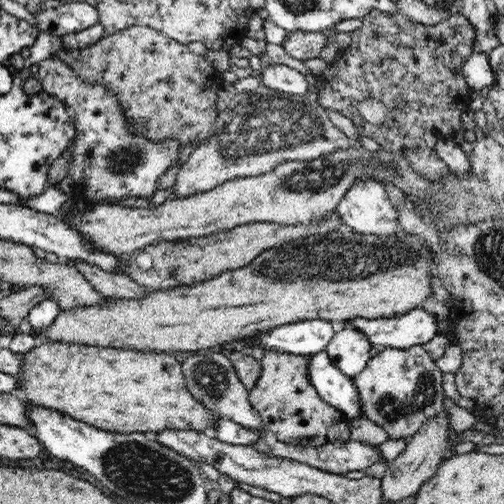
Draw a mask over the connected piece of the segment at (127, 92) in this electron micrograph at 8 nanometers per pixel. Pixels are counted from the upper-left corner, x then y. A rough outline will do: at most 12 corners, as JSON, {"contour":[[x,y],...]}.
{"contour":[[149,26],[60,59],[135,136],[212,138],[221,73]]}

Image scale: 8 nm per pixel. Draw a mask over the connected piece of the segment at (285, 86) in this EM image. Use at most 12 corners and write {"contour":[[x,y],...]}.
{"contour":[[285,64],[262,69],[266,87],[309,96],[306,75]]}

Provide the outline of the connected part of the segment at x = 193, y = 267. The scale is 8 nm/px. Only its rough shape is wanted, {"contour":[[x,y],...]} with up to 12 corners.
{"contour":[[251,223],[198,238],[160,240],[141,271],[124,271],[150,290],[208,281],[260,252],[340,226]]}

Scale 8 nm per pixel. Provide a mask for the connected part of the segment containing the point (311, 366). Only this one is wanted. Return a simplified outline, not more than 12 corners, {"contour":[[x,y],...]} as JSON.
{"contour":[[328,353],[308,355],[308,379],[348,420],[361,418],[352,377]]}

